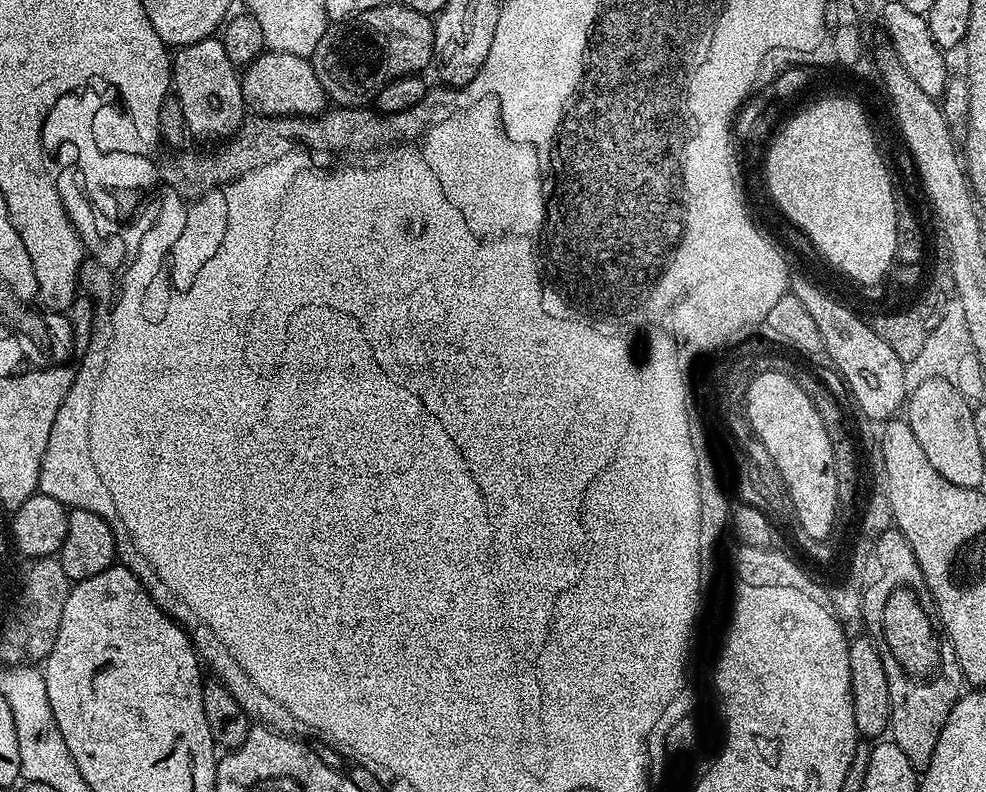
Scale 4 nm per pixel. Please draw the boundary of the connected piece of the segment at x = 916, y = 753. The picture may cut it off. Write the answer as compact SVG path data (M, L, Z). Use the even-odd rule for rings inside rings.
M889 530L880 536L884 540L884 557L880 559L884 570L882 587L884 586L884 609L878 613L882 637L882 653L885 674L889 682L889 710L891 712L890 739L898 745L902 754L910 758L917 770L930 766L930 758L934 754L934 746L938 746L938 734L942 734L942 726L962 695L962 677L960 667L954 654L954 646L940 627L940 619L936 616L936 607L932 601L930 590L924 581L922 570L914 558L914 550L910 546L904 548L906 538L899 530Z

